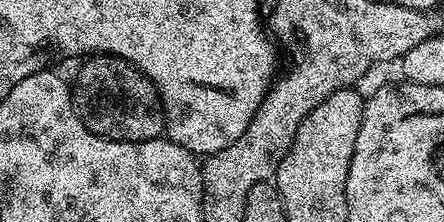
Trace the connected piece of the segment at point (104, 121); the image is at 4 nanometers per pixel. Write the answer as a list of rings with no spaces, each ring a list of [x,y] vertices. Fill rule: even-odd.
[[[89,54],[81,62],[84,63],[77,68],[76,79],[71,79],[70,89],[72,103],[76,106],[76,115],[83,120],[86,128],[90,128],[90,132],[123,142],[141,142],[161,137],[165,133],[164,106],[160,102],[160,94],[152,81],[138,67],[113,54]]]

